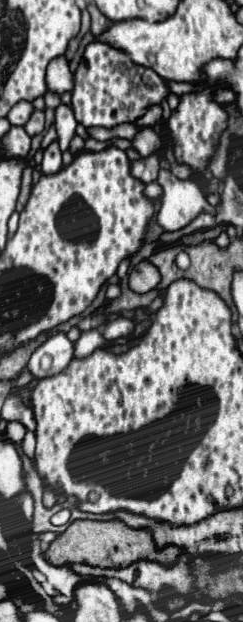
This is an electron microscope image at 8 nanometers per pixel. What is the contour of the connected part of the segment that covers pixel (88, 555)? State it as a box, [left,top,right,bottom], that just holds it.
[45,520,179,568]

